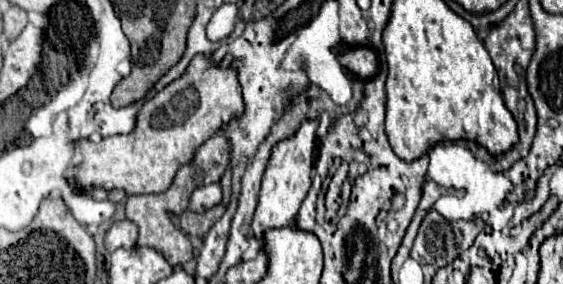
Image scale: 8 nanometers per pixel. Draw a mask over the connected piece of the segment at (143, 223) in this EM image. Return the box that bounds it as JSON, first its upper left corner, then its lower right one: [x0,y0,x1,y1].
[126,134,230,268]

